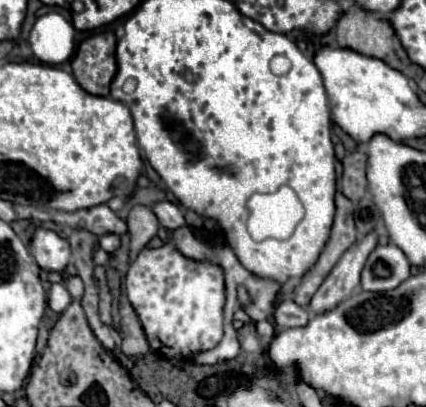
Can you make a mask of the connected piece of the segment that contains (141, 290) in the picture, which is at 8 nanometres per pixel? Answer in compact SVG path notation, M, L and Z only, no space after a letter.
M172 243L160 249L142 249L128 269L126 293L140 317L150 349L160 349L166 357L182 355L190 359L194 353L220 343L226 291L218 267L186 259Z

